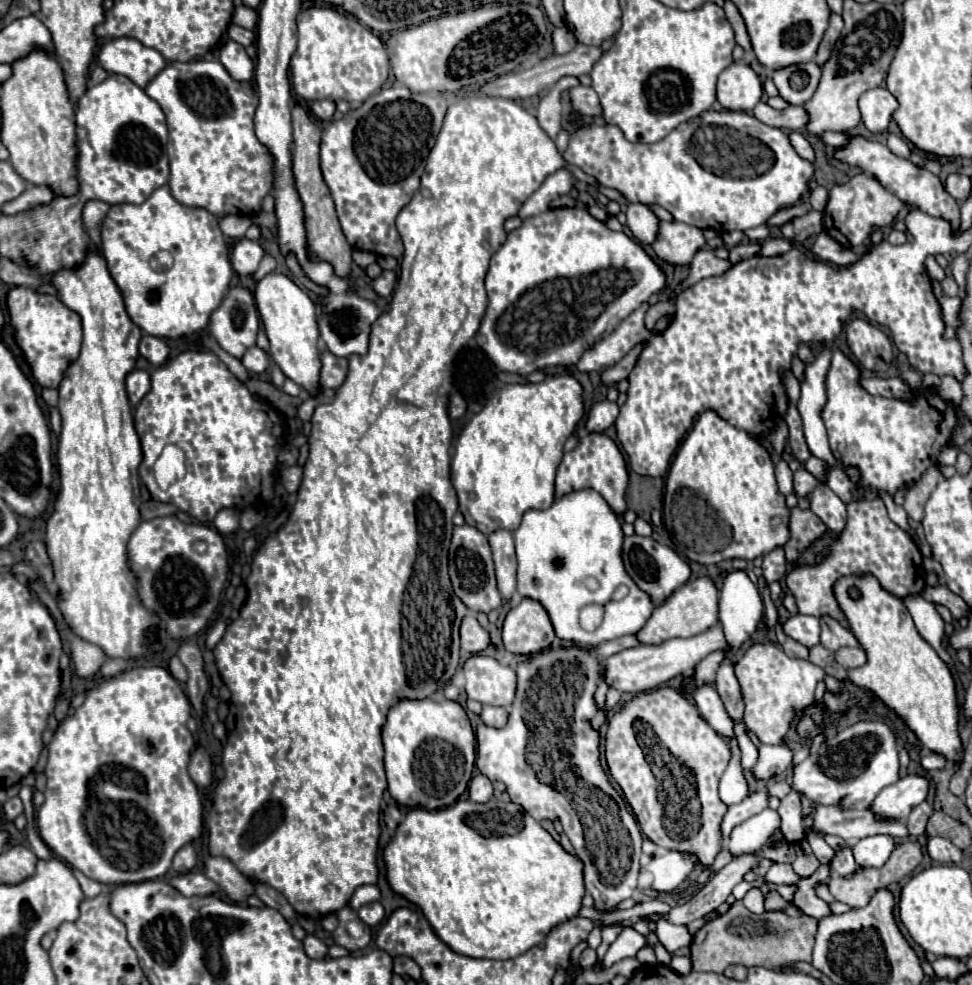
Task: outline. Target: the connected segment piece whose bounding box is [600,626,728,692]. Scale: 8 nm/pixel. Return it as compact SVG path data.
M710 628L698 636L692 638L674 638L668 640L664 644L658 646L634 646L634 648L626 648L622 652L616 652L604 660L600 660L600 668L602 668L602 680L616 688L618 692L648 692L658 688L660 684L668 682L672 676L690 676L690 672L694 672L694 664L698 664L698 660L702 660L704 656L708 656L714 650L728 650L728 644L724 642L722 636L722 628Z

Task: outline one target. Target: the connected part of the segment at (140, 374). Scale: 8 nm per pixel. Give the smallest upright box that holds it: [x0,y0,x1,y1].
[126,370,150,406]

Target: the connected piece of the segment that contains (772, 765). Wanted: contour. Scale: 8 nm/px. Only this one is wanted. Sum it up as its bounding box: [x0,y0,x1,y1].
[747,729,794,780]

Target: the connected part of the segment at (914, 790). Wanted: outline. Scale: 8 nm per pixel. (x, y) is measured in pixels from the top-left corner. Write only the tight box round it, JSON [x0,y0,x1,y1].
[870,776,928,822]

